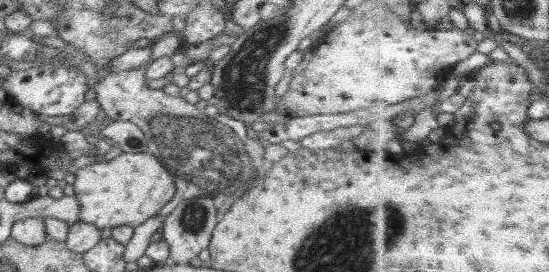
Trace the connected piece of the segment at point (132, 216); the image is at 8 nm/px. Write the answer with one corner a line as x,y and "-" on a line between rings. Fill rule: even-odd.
114,152
106,159
74,171
75,198
79,200
79,221
89,222
96,227
136,227
155,216
177,193
173,175
166,165
151,152

